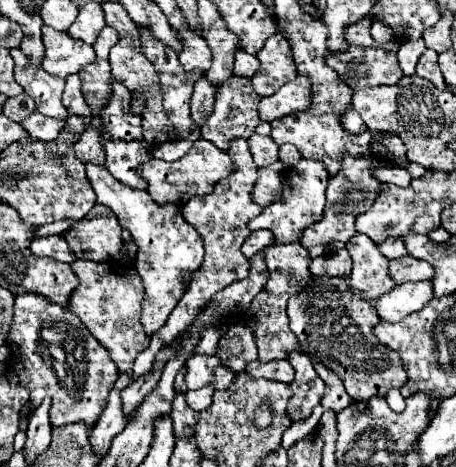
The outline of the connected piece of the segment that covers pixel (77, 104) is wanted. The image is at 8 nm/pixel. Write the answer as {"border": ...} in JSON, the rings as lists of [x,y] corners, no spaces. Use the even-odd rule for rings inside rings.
{"border":[[[69,75],[63,91],[63,105],[71,115],[89,115],[91,107],[85,103],[85,95],[81,91],[81,79],[79,75]]]}

